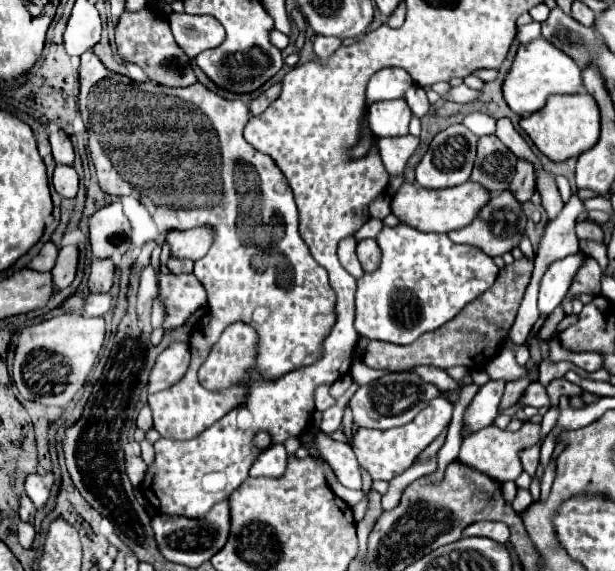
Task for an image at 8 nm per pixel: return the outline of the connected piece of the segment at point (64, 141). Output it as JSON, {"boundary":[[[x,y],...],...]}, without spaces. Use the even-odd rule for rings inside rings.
{"boundary":[[[53,130],[49,134],[49,142],[51,142],[53,158],[57,164],[73,164],[73,146],[71,146],[71,140],[65,132]]]}

